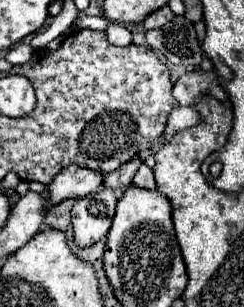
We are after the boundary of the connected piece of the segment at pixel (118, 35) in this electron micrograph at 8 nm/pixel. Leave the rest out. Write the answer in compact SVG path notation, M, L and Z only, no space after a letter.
M110 22L108 28L106 28L106 34L108 34L108 40L110 40L114 46L126 46L126 44L132 44L132 32L130 32L124 24Z

